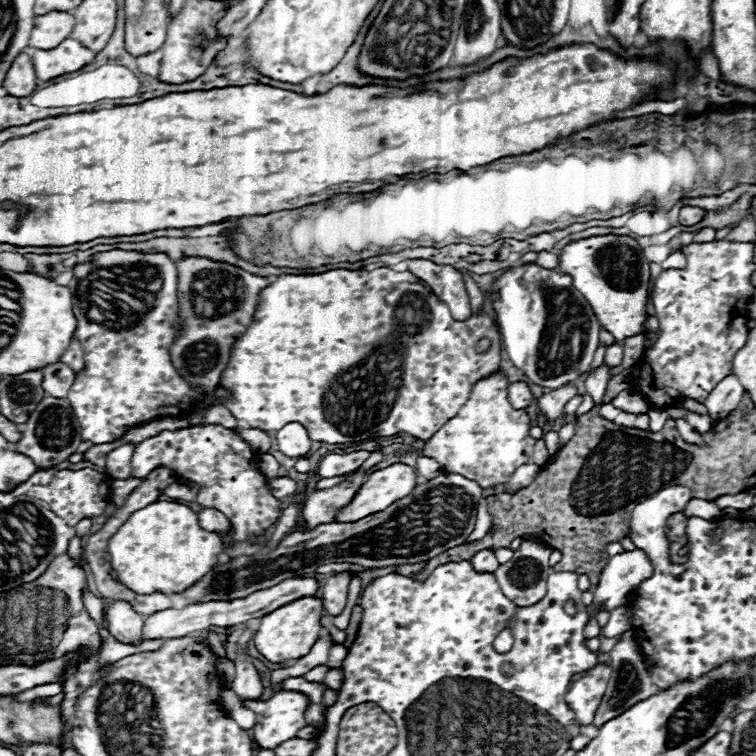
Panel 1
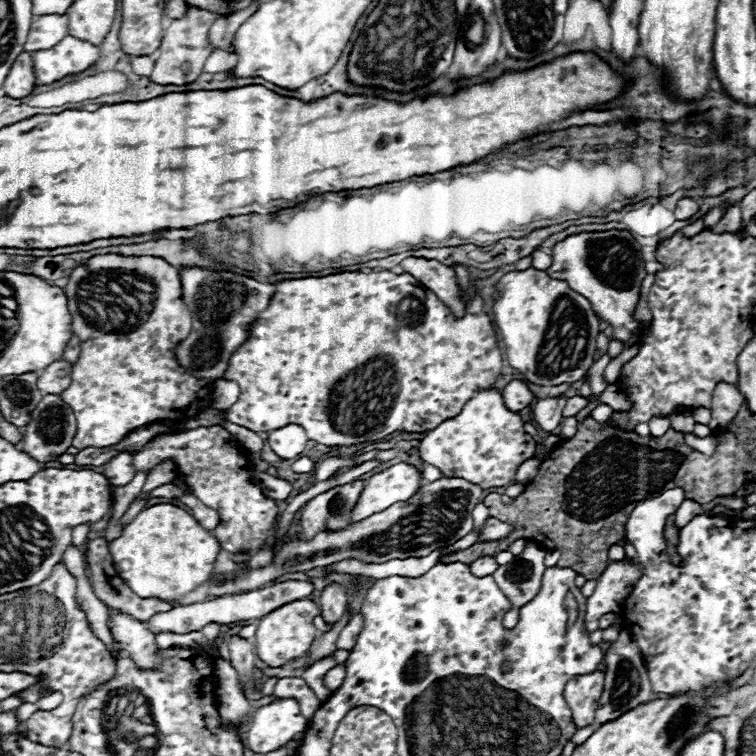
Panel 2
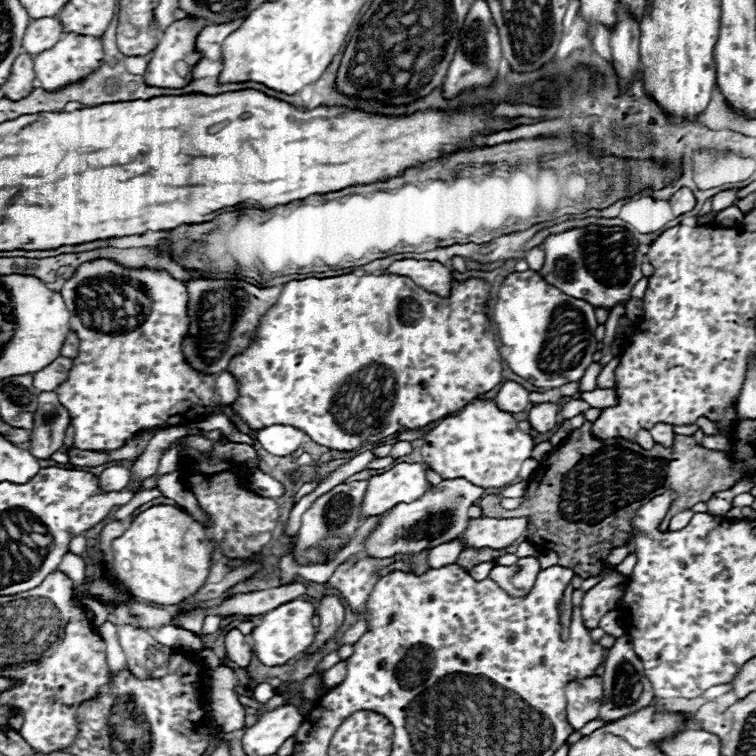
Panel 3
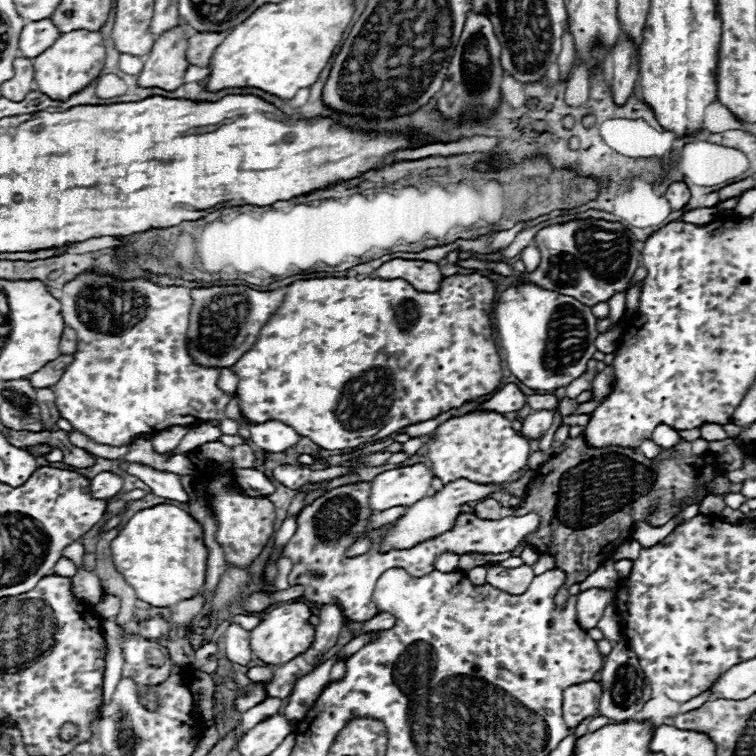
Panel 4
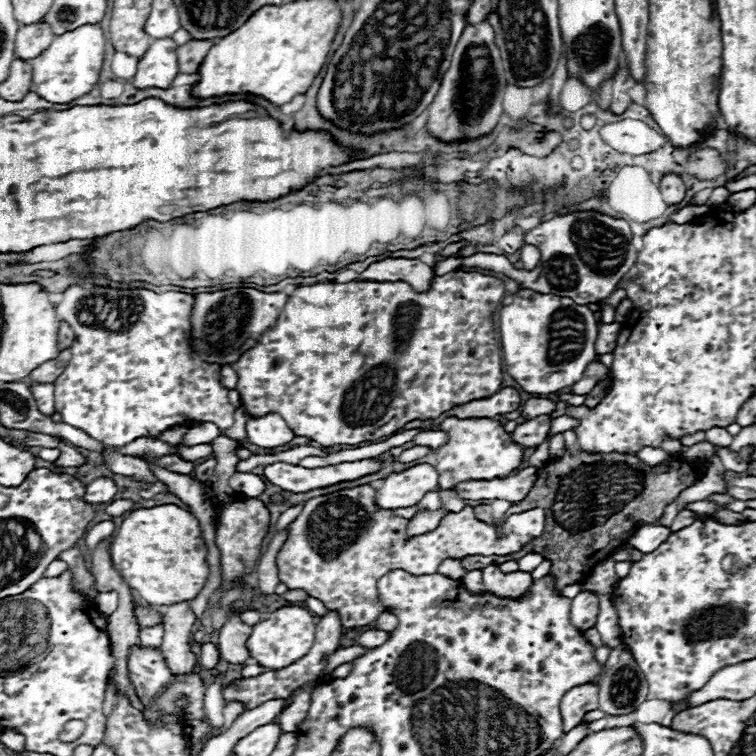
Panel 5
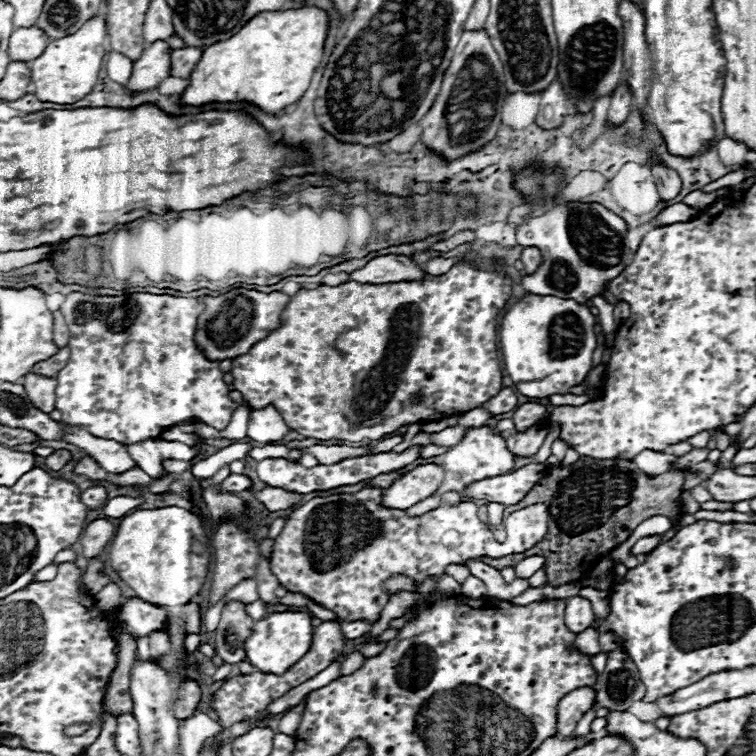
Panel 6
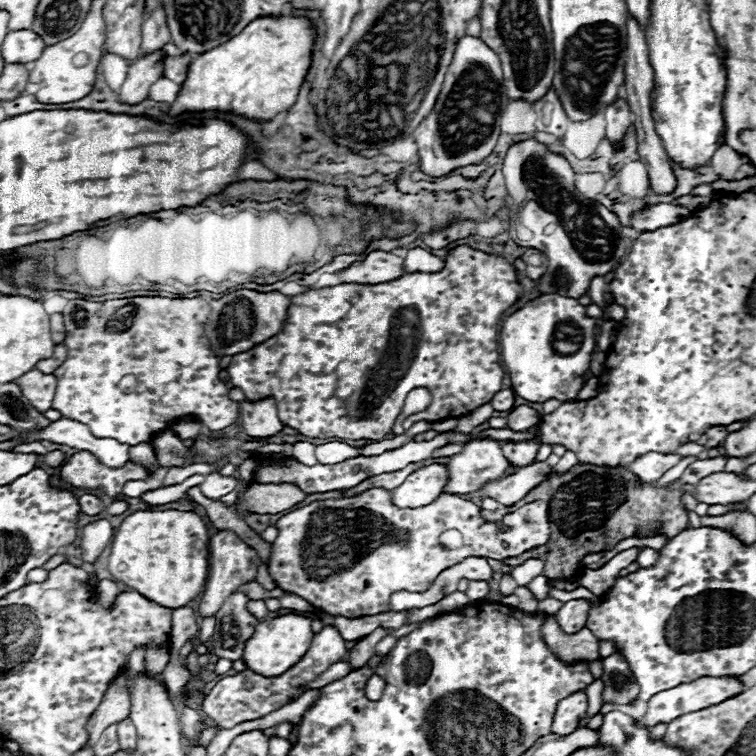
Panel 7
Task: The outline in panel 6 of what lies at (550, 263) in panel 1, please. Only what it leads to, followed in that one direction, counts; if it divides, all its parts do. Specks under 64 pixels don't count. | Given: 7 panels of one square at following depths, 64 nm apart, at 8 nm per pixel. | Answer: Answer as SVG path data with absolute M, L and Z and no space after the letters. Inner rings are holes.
M528 246L522 250L520 254L520 260L524 264L524 272L526 274L534 274L542 262L542 256L540 256L540 250L536 250L534 246Z

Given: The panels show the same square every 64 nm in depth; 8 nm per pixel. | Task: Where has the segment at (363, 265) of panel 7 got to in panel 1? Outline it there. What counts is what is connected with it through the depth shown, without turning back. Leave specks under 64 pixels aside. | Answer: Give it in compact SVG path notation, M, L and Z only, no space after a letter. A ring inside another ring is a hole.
M410 260L410 272L426 282L432 292L448 304L452 316L456 320L468 320L472 310L470 310L470 298L464 286L462 272L444 266L444 264L434 264L430 260Z

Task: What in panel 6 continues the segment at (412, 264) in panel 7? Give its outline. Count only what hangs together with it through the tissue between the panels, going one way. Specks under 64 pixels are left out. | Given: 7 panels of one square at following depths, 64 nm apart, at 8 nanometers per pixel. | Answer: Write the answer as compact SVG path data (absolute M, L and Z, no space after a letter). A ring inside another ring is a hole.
M438 256L438 258L422 264L422 268L424 268L428 274L432 274L432 276L440 276L440 274L446 274L446 272L454 266L456 261L455 258L442 258L442 256Z

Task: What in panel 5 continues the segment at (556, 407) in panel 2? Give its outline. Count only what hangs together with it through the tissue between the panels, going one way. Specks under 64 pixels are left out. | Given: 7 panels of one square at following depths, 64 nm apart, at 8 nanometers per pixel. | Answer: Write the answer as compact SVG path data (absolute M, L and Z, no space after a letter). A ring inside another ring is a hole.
M542 414L540 418L532 418L532 420L528 420L528 422L522 422L522 424L512 432L512 436L514 436L514 440L516 440L518 444L522 444L524 448L530 448L530 446L538 448L538 446L544 442L544 438L546 438L546 434L548 434L548 430L550 430L550 422L552 422L550 414Z

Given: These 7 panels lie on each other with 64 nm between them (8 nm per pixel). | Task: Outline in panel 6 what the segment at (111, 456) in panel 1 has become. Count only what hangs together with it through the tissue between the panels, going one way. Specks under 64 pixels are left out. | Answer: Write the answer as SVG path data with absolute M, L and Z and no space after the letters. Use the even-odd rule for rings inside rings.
M94 484L90 488L86 488L82 492L82 502L90 508L90 510L96 510L96 508L102 508L108 500L108 490L102 486L102 484Z

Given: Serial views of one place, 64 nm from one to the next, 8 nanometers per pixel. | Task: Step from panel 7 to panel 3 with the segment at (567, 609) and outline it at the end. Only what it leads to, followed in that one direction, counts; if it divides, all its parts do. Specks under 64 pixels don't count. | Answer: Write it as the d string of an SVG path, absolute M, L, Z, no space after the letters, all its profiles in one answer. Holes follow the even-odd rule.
M610 568L608 574L590 592L584 594L582 618L588 630L596 628L600 618L618 606L624 594L624 582L628 582L628 576L620 574L616 568Z

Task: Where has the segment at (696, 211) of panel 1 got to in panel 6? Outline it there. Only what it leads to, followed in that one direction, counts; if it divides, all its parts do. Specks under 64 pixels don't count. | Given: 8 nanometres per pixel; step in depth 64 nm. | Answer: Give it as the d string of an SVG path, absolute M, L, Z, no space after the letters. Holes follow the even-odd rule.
M658 164L658 166L652 168L652 176L656 180L656 188L658 188L658 194L660 194L662 200L672 200L680 194L682 180L672 168L666 168L666 166Z

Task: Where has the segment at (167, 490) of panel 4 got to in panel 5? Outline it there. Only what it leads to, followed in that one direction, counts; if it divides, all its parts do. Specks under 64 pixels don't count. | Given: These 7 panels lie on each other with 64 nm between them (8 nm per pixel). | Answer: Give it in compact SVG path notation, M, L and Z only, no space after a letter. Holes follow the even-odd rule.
M106 452L104 460L110 464L112 472L116 474L124 474L124 476L136 476L138 480L146 482L146 484L156 484L160 482L154 472L148 468L146 462L132 458L132 456L122 456L122 454L114 454L114 452Z

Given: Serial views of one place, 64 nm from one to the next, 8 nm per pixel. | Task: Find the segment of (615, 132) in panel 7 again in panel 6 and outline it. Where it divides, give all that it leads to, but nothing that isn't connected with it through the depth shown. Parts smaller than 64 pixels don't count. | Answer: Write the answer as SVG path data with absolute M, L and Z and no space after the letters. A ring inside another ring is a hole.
M620 84L612 94L612 104L608 110L608 120L614 126L620 126L632 110L632 92L626 84Z

